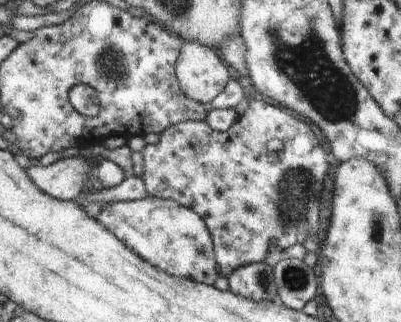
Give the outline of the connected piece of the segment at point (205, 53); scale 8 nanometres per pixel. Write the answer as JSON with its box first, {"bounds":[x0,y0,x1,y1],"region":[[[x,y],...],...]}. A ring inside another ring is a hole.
{"bounds":[177,41,232,103],"region":[[[186,41],[177,67],[184,93],[199,103],[214,101],[232,80],[228,64],[216,48],[200,41]]]}

